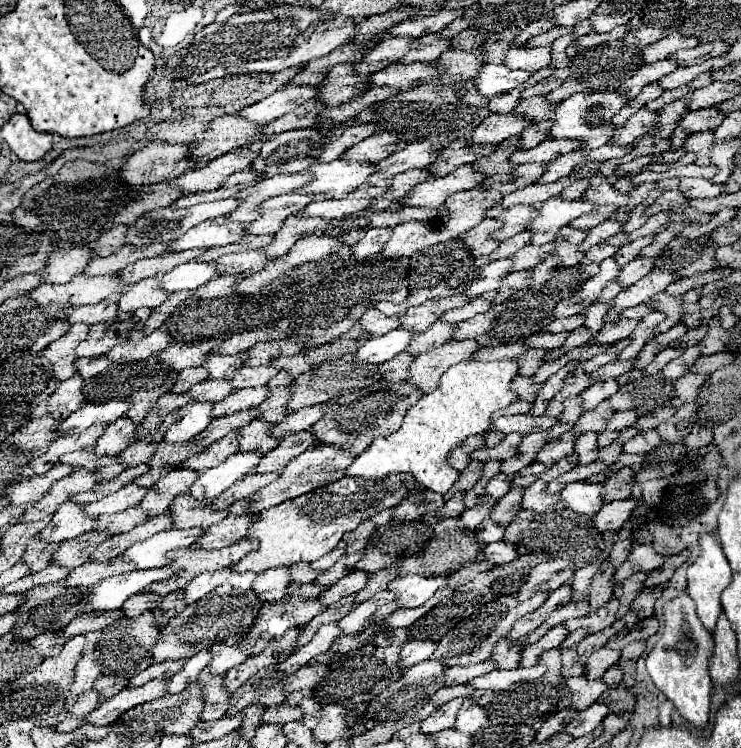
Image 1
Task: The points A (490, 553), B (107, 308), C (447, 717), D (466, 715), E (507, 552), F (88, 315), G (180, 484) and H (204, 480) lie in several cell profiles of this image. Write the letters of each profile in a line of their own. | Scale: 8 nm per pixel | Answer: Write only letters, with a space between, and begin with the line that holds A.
A E
B F
C
D
G
H

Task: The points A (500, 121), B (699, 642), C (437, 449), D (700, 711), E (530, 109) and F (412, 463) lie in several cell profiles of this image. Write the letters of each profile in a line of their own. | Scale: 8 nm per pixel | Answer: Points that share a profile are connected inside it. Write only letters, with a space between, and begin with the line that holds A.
A
B D
C F
E

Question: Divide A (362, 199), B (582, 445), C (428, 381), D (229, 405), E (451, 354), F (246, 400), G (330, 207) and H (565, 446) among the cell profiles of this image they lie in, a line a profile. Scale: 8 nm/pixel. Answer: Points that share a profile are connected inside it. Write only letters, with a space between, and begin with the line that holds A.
A G
B
C E
D F
H

